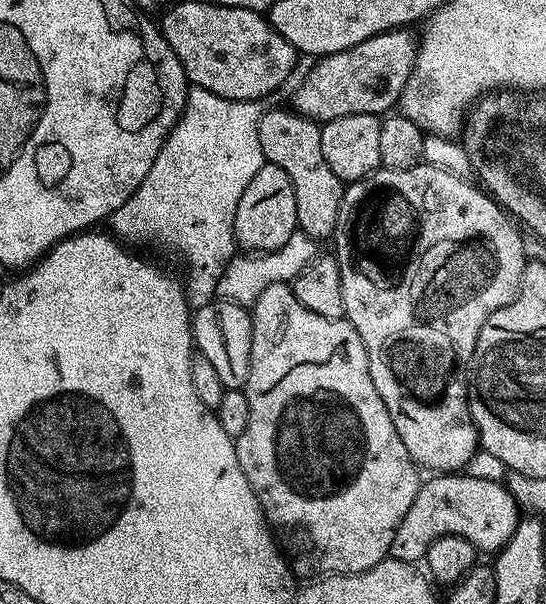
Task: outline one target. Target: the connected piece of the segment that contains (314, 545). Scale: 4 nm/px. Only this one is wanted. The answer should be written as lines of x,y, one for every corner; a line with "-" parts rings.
285,282
261,292
254,305
250,307
249,313
251,316
251,359
245,393
249,400
250,420
249,428
235,444
241,472
245,472
245,480
249,480
259,501
259,507
263,509
267,525
271,527
272,535
277,539
282,553
289,556
291,572
296,579
311,580
316,576
365,572
388,557
398,526
412,507
414,497
417,496
421,485
420,467
416,466
409,456
409,448
401,444
401,436
397,436
397,428
393,428
393,420
381,396
377,396
377,388
373,388
373,376
369,376
369,360
365,352
365,344
361,336
357,336
357,328
353,328
353,324
348,322
346,317
326,318
309,312
296,300
290,285

